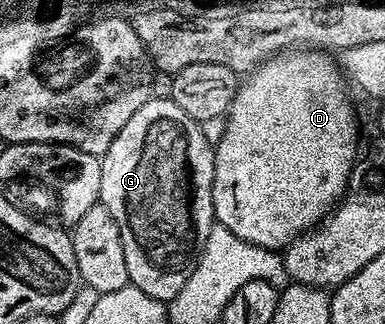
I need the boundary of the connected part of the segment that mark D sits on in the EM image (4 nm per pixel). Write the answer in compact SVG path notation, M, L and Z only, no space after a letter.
M290 50L284 54L278 54L266 60L264 64L258 64L252 72L248 73L247 78L240 81L237 92L232 102L229 103L227 119L224 121L225 129L221 132L221 141L216 141L213 150L215 162L213 214L216 223L227 226L227 230L243 238L243 242L260 248L284 250L289 247L292 240L296 240L309 229L317 227L346 195L345 187L349 184L349 171L353 168L353 155L357 152L357 116L353 113L353 104L349 101L348 90L345 89L346 77L338 65L338 69L333 65L333 60L329 56L332 55L321 50Z

